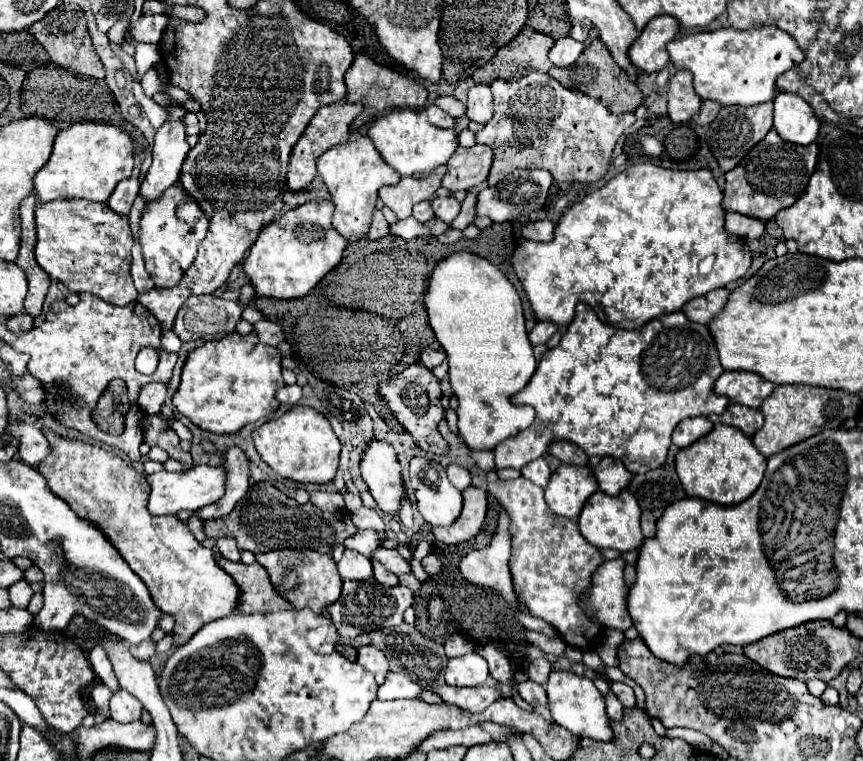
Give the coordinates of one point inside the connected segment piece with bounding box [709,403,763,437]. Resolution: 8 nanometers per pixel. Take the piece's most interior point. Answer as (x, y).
(749, 420)

